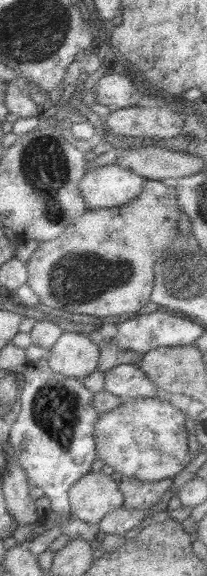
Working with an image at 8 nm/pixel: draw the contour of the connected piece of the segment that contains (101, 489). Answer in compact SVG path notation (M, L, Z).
M102 472L78 478L67 491L67 500L69 514L86 524L97 524L108 511L123 505L118 484Z

